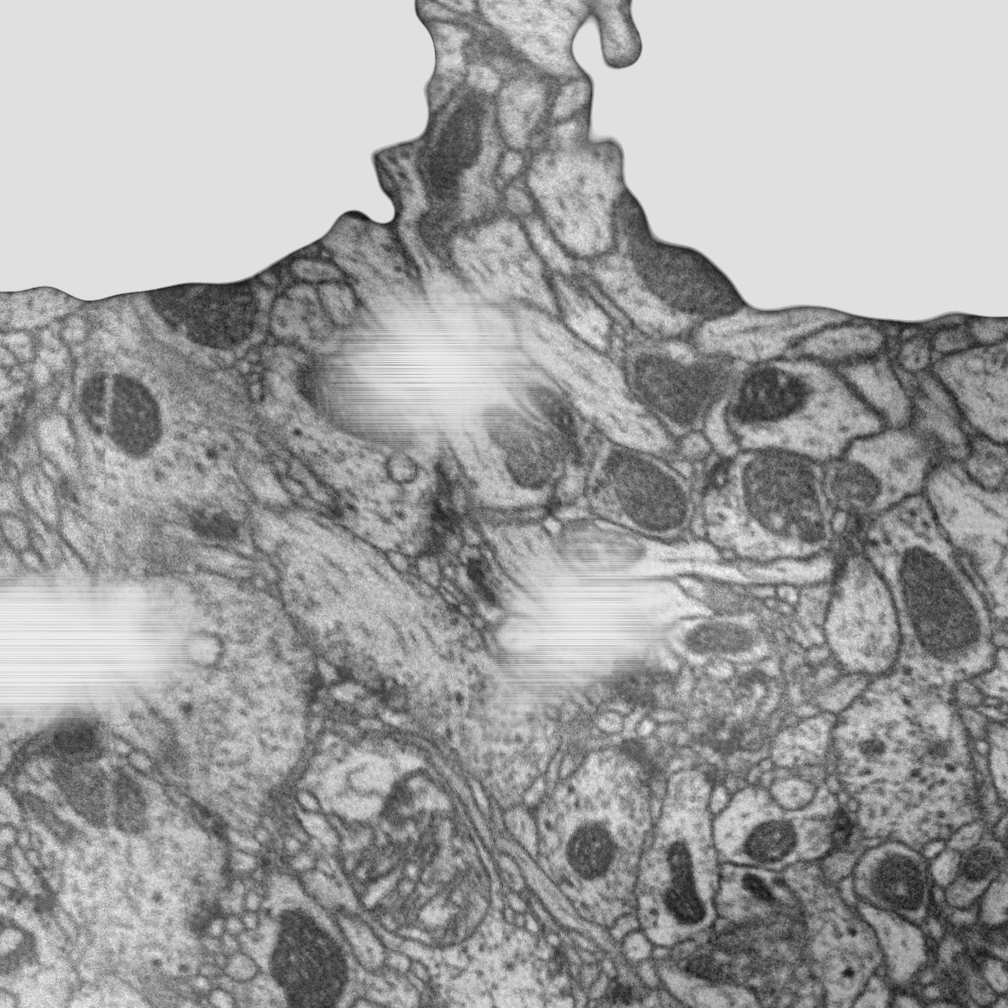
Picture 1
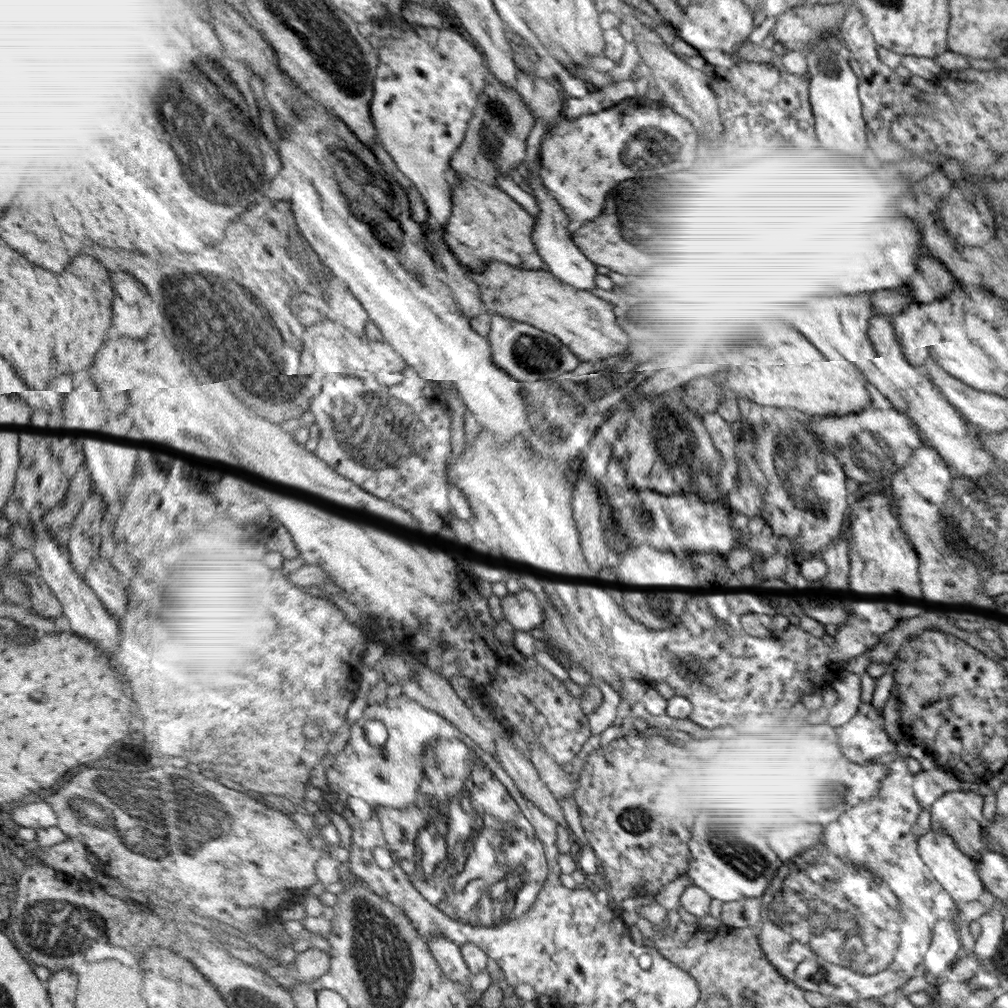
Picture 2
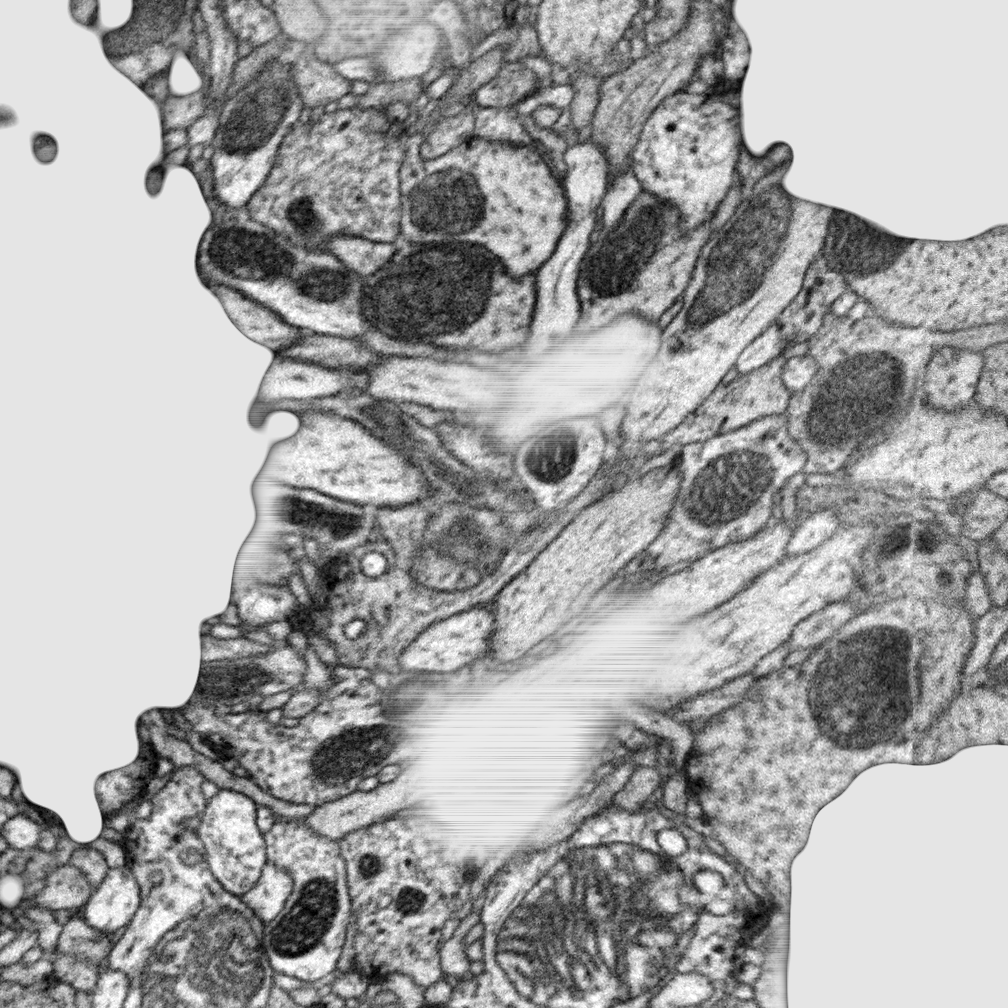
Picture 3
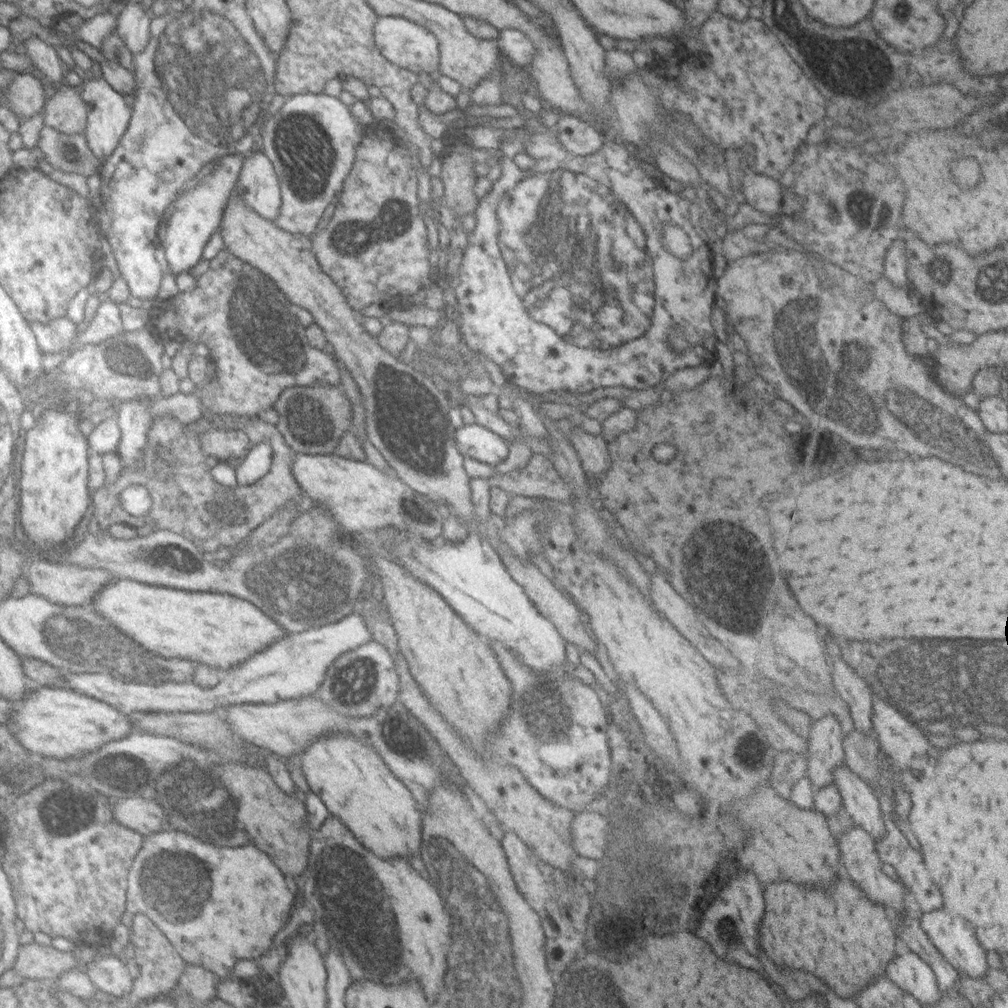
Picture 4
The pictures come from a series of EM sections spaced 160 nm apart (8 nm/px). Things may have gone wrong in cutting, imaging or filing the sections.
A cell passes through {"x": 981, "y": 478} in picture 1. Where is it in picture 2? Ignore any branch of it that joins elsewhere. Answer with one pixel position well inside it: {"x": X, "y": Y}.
{"x": 993, "y": 414}

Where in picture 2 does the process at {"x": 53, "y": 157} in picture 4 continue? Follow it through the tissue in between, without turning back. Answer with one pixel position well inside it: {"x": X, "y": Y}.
{"x": 956, "y": 813}

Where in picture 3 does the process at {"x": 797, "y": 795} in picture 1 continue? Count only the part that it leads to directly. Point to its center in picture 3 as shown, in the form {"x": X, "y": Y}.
{"x": 194, "y": 954}

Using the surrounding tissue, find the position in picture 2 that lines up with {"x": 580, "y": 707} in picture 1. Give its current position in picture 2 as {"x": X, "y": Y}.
{"x": 613, "y": 690}

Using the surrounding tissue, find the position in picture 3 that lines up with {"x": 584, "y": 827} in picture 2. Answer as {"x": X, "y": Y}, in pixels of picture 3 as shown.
{"x": 453, "y": 909}

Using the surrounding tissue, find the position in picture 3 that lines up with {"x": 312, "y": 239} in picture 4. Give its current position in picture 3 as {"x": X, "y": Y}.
{"x": 347, "y": 853}

